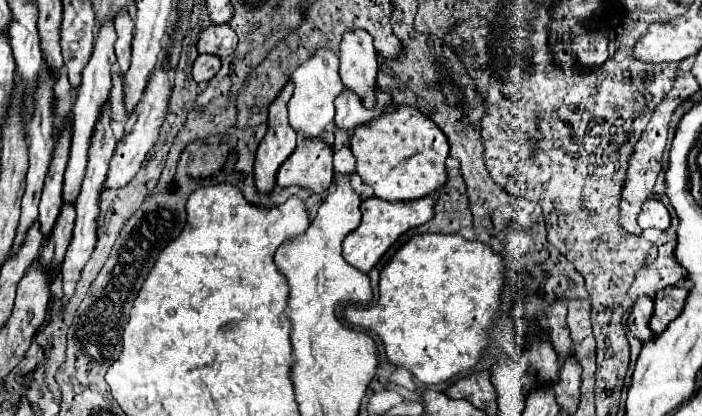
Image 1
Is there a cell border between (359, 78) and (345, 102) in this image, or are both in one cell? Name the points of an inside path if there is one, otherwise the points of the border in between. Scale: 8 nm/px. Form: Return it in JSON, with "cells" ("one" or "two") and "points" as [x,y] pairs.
{"cells":"two","points":[[345,88],[356,93],[362,100],[364,107],[371,110],[377,108],[377,92],[379,88]]}

